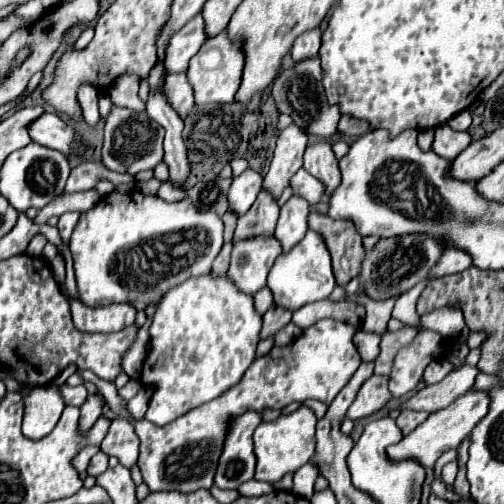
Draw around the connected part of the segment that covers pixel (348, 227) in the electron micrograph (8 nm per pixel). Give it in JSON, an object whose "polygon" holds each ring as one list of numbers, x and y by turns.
{"polygon":[[310,213,308,227,324,237,326,247,332,255,332,269,338,285,346,285,352,277,360,275,364,247,362,235,356,233,352,221,340,221,328,215]]}

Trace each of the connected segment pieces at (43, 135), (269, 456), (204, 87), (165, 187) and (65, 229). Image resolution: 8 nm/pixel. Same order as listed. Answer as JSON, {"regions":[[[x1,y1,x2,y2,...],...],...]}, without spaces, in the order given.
{"regions":[[[44,113,38,117,38,121,32,121,28,125,28,133,32,141,62,151,64,155,76,153,80,149,80,137,76,135,74,127,66,125,56,113]],[[300,407,290,415,280,415,276,421,260,423,254,431,254,453,256,453,256,479,274,483,284,473,300,469,304,463,310,461,316,447,316,415,308,407]],[[222,31,216,37,210,37,204,41,200,51,192,57,190,67,188,67,188,81,192,85,196,105,206,105,206,103,232,103,234,95,240,87,240,77,242,77,242,67,244,67,244,55,238,45,232,45,228,39,226,31]],[[164,181,160,191,158,191,158,197,164,197,166,201,180,201,180,199,186,197,186,191,180,189,180,187,170,185,170,181]],[[66,213,66,215,62,215,60,221,58,221,58,231,60,231,60,237,62,237,62,241,64,241,66,245,70,243,70,235,72,235,72,231,74,231,74,227,76,227,78,217,80,217,80,213]]]}

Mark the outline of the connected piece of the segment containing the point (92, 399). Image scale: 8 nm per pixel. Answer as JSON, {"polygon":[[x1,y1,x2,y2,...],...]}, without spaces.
{"polygon":[[90,393,84,405,80,407,80,429,90,429,94,421,102,415,104,397,100,393]]}

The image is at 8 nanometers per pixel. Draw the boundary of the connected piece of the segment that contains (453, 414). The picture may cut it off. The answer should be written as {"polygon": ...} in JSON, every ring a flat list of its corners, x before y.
{"polygon":[[468,391,466,395,462,395,458,401,454,401,448,409,440,409,436,413,432,413,422,425,418,425,410,435,406,435,402,441,390,445,388,457,392,461,406,461,406,459,414,459,418,461,422,467,434,467,436,459,446,453,448,449,456,449,460,445,460,441,464,437,470,435,470,431,476,427,476,423,488,413,488,405,490,405,490,397,486,391]]}

